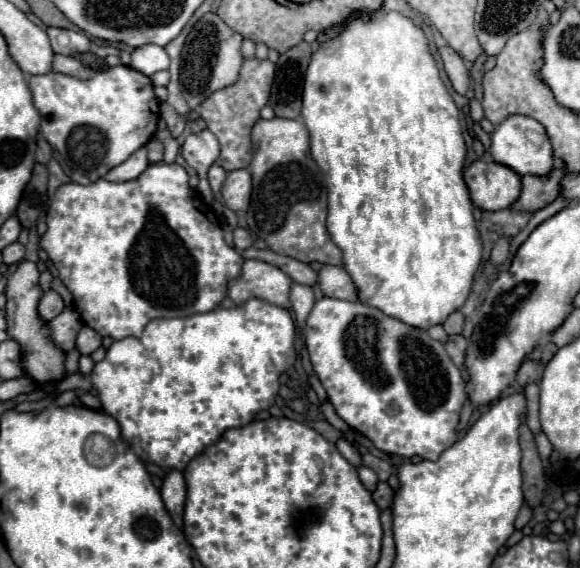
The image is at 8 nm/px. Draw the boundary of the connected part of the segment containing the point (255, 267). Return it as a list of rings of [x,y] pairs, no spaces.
[[[247,259],[243,263],[241,277],[229,285],[229,297],[237,305],[243,305],[249,299],[261,299],[271,305],[291,309],[291,285],[291,277],[287,277],[279,267],[265,261]]]

